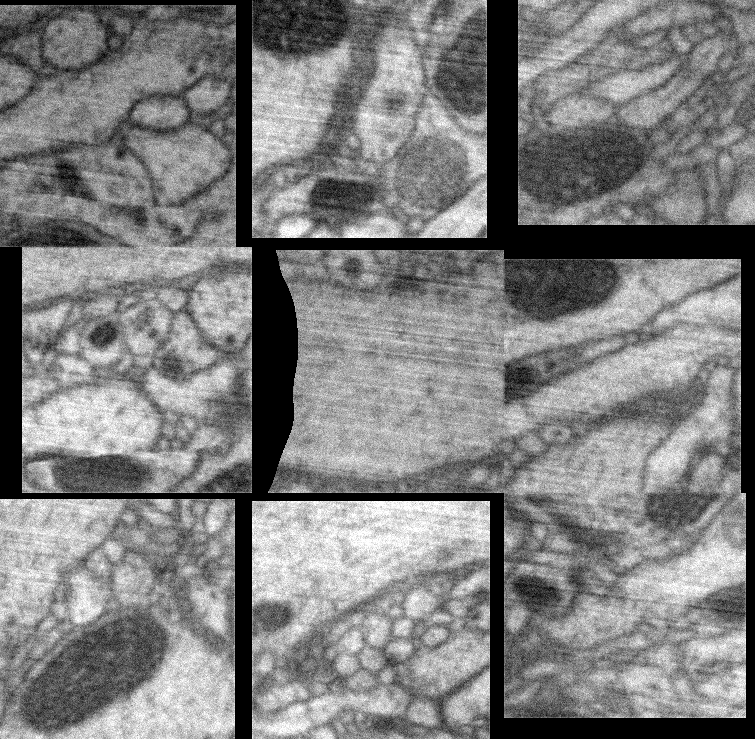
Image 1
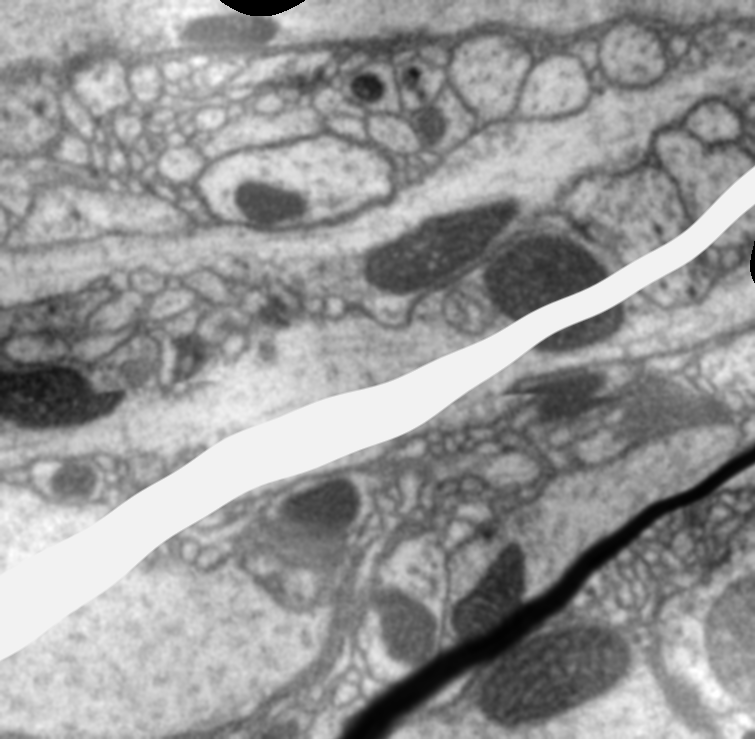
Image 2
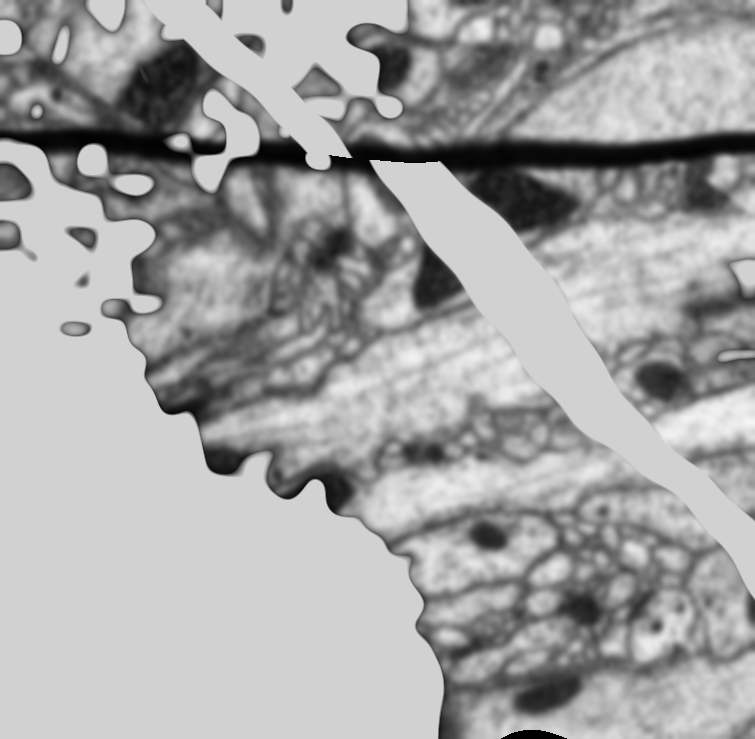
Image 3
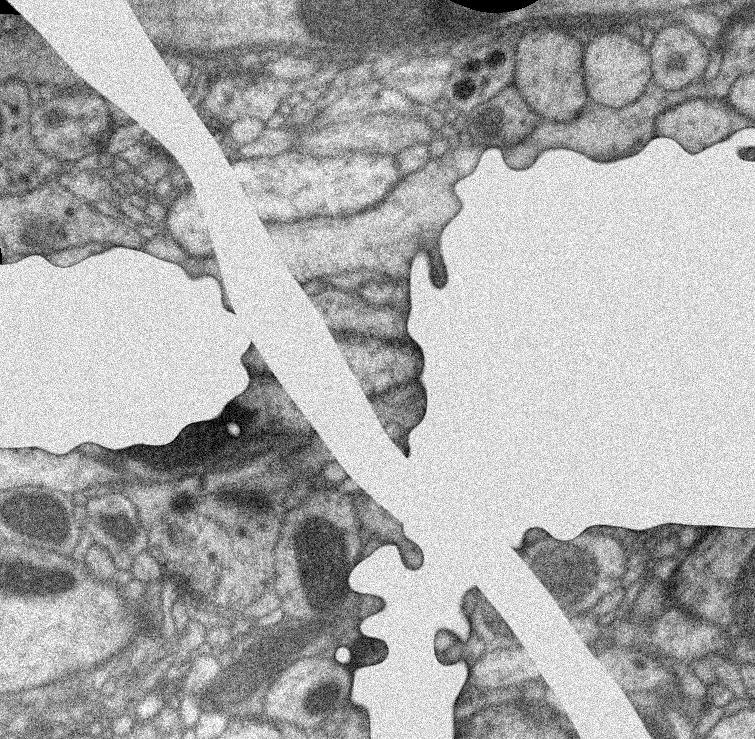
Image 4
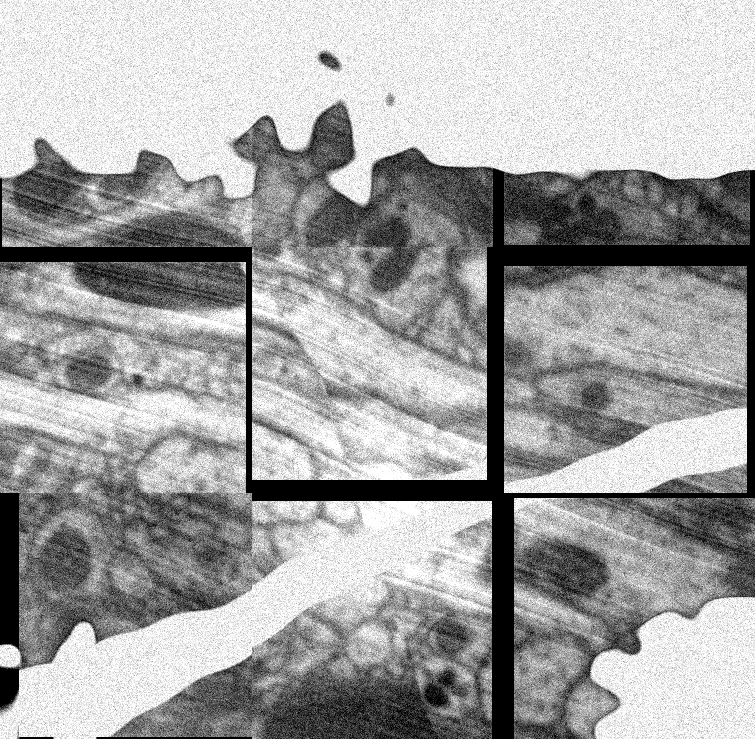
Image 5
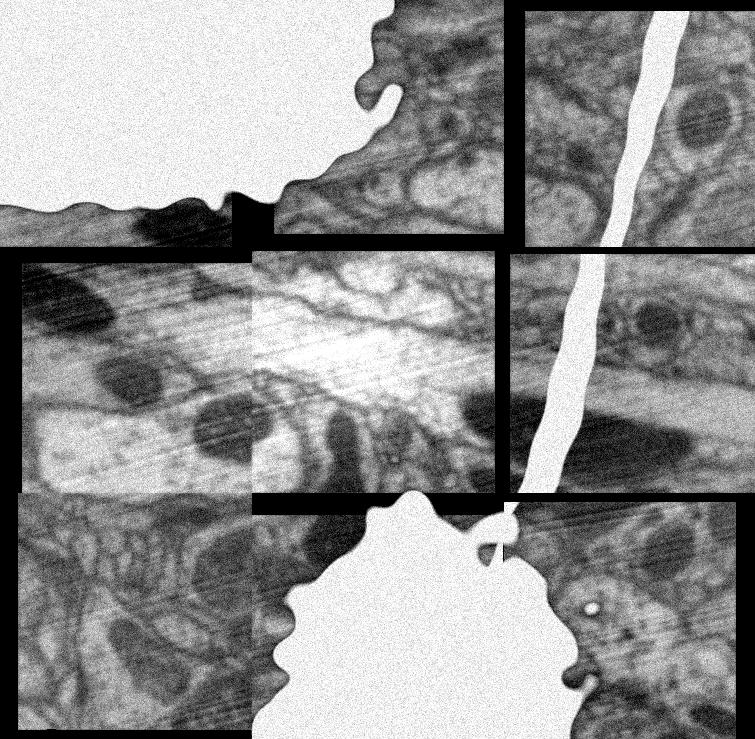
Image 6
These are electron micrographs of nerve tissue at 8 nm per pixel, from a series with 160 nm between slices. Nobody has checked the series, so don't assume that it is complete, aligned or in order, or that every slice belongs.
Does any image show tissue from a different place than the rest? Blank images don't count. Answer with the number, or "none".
none

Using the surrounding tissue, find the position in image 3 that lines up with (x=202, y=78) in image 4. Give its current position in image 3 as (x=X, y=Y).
(x=590, y=648)

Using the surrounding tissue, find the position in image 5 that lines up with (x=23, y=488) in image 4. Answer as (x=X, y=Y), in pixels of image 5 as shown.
(x=37, y=216)

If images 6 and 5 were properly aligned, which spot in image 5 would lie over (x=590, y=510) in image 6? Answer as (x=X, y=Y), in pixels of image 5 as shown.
(x=157, y=194)

